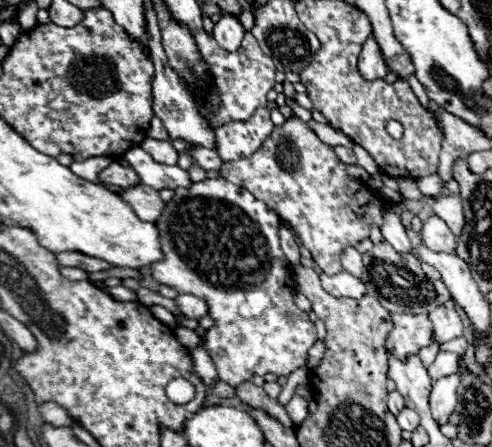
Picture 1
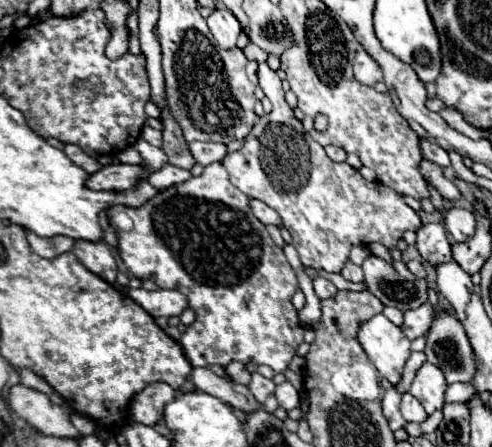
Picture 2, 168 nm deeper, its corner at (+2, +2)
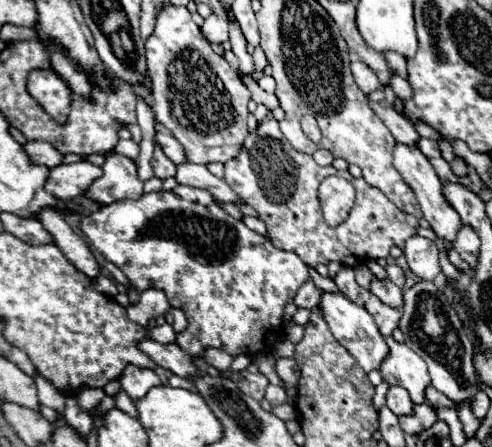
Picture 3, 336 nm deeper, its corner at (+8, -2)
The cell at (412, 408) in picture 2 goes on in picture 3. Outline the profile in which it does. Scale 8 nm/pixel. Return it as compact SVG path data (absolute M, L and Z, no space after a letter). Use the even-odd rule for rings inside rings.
M390 386L388 394L386 394L386 400L388 400L388 408L396 416L412 412L412 400L410 400L408 392L404 392L404 388L400 388L400 386Z

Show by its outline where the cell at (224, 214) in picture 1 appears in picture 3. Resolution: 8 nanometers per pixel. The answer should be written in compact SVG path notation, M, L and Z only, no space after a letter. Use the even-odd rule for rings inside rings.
M178 186L172 192L160 190L144 194L138 200L118 200L84 216L80 220L80 228L102 256L124 272L134 290L162 290L168 296L170 306L182 308L190 324L178 334L176 344L194 356L200 356L208 346L220 348L230 356L240 352L260 354L272 350L284 332L284 328L280 324L274 326L274 322L282 322L284 306L310 278L308 266L294 252L272 246L266 236L246 228L242 220L228 216L214 202L214 196L208 190L192 186Z

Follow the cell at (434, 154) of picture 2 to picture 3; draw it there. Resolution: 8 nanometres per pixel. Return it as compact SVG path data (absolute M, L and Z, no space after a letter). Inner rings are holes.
M368 98L368 104L372 104L372 110L380 116L380 120L384 120L384 126L392 132L392 136L394 136L398 142L416 146L416 142L418 142L420 136L416 134L412 122L408 122L408 120L406 120L404 116L400 116L396 110L392 110L392 108L388 108L388 106L382 106L382 104L378 104L378 102L372 102L370 98Z

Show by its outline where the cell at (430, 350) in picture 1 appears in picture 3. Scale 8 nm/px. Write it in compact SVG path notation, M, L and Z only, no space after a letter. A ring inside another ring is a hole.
M308 266L308 268L310 268L310 280L312 280L318 288L322 288L322 290L326 290L326 292L338 292L338 290L336 290L336 284L334 284L330 278L320 276L320 274L316 272L316 268L312 268L312 266Z

